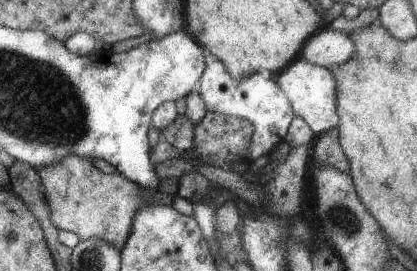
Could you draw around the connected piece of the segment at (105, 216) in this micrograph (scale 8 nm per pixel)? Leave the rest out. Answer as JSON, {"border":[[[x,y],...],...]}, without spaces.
{"border":[[[68,155],[60,163],[50,165],[50,167],[46,165],[36,171],[42,180],[44,197],[48,203],[48,209],[50,209],[50,221],[59,230],[76,233],[81,240],[98,237],[98,239],[112,241],[114,245],[118,245],[122,249],[128,237],[131,237],[131,232],[134,231],[135,218],[142,207],[146,207],[146,205],[172,206],[174,203],[174,194],[159,191],[148,193],[136,185],[136,182],[122,177],[119,173],[106,174],[102,172],[98,167],[95,167],[90,159],[80,157],[80,155]]]}

